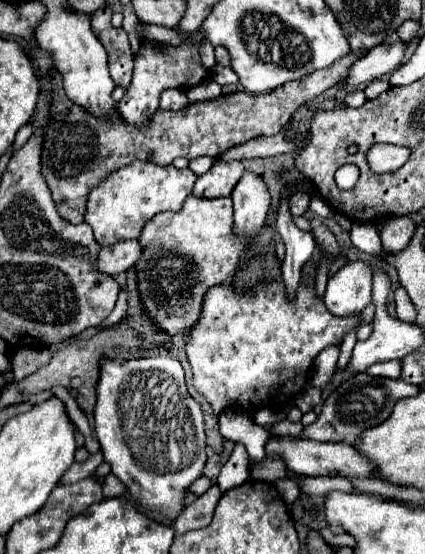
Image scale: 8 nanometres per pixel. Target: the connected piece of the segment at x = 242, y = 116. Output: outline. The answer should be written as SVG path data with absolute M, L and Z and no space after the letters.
M358 49L358 51L350 51L348 55L344 55L340 61L336 61L332 67L320 69L310 73L308 77L300 79L300 81L292 81L292 83L284 83L280 87L276 87L270 93L262 93L262 95L254 95L254 93L246 93L246 91L236 91L232 95L220 95L218 99L210 99L210 101L202 101L202 103L192 103L180 111L162 111L158 109L154 113L154 117L150 119L150 123L146 127L132 127L128 125L122 117L112 117L112 119L96 119L94 115L90 115L86 109L72 105L72 109L68 111L68 115L64 117L64 121L60 123L52 123L48 127L46 133L46 141L44 141L44 149L42 149L42 173L44 179L52 191L52 201L60 213L62 219L66 219L68 223L82 223L84 221L84 211L86 211L86 197L88 191L100 183L100 179L104 179L108 173L136 161L152 161L158 165L170 165L176 157L186 157L186 159L194 159L200 155L210 155L210 157L220 157L224 151L228 151L234 145L246 143L248 139L254 137L262 137L262 135L276 135L292 117L292 113L312 101L314 97L318 97L322 91L326 91L328 87L344 81L348 77L348 67L350 63L356 63L356 59L364 57L368 53L368 49Z

